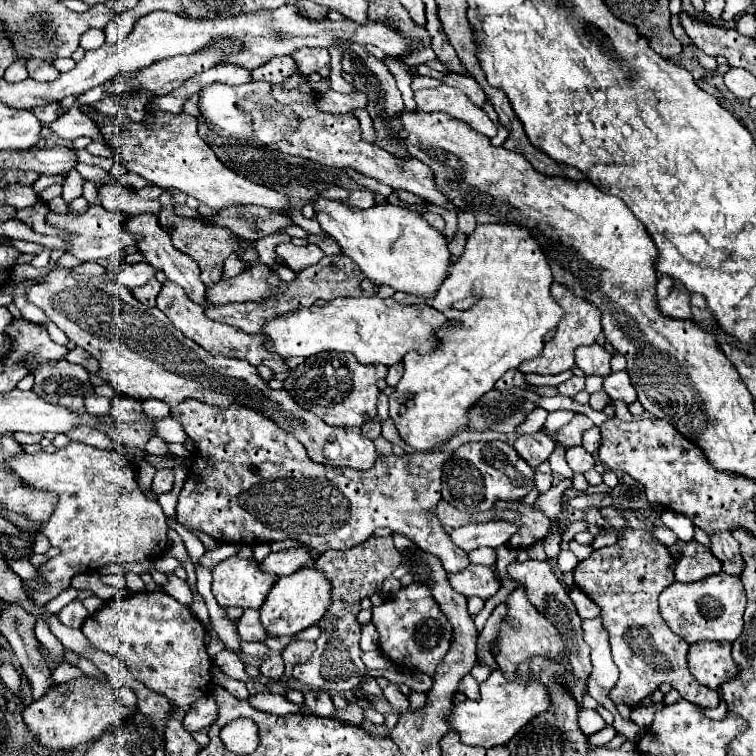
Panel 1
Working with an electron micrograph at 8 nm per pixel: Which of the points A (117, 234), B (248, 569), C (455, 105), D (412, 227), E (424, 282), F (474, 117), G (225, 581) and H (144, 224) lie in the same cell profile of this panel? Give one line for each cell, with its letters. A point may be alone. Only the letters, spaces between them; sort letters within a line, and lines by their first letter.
A
B G
C F
D E
H

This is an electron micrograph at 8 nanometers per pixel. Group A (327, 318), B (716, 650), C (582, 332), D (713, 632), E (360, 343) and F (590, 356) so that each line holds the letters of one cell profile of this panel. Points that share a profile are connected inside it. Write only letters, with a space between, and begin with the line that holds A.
A E
B
C
D
F

